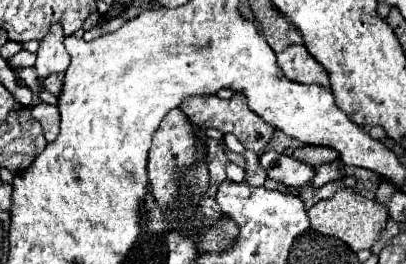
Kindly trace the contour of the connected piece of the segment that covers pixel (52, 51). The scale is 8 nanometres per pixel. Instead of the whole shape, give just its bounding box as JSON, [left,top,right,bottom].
[34,24,70,88]

